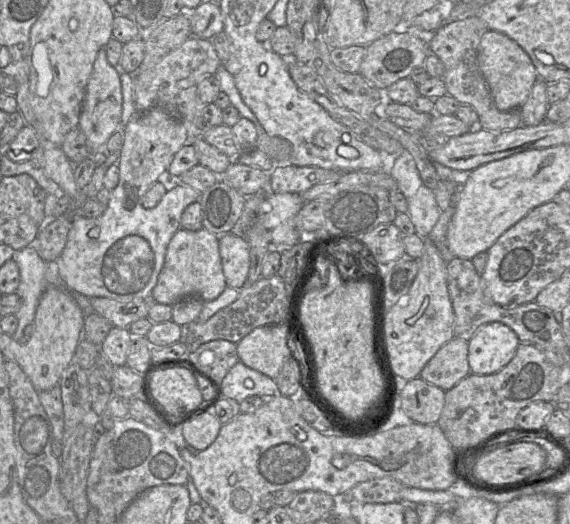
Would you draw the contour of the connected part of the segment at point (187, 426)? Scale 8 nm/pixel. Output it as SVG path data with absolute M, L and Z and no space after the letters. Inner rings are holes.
M207 412L182 422L177 428L181 427L182 435L188 444L202 451L216 440L221 426L214 413Z

